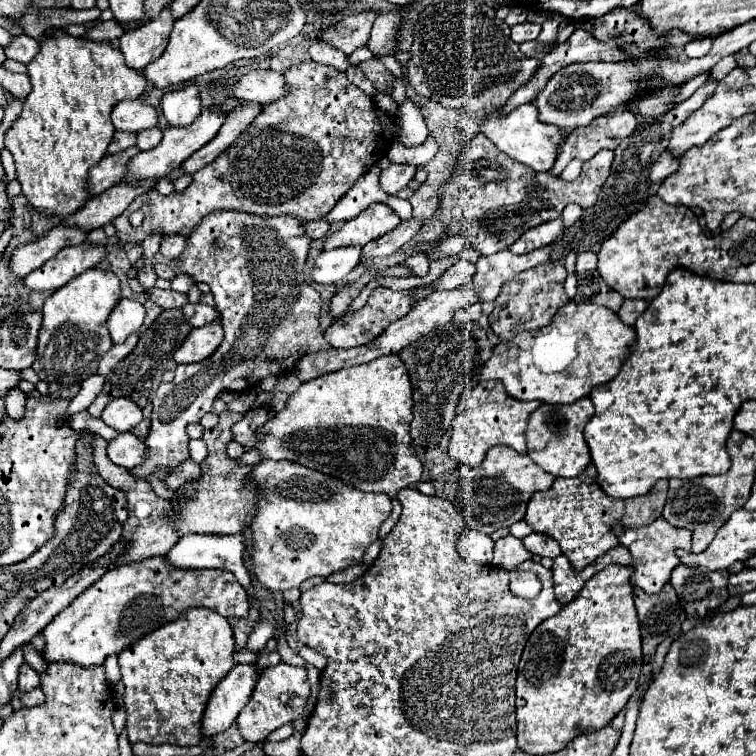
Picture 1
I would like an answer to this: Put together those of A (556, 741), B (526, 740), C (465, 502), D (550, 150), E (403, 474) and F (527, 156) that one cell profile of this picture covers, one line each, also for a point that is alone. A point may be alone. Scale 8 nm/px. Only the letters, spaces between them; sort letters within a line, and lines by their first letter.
A B
C
D F
E

